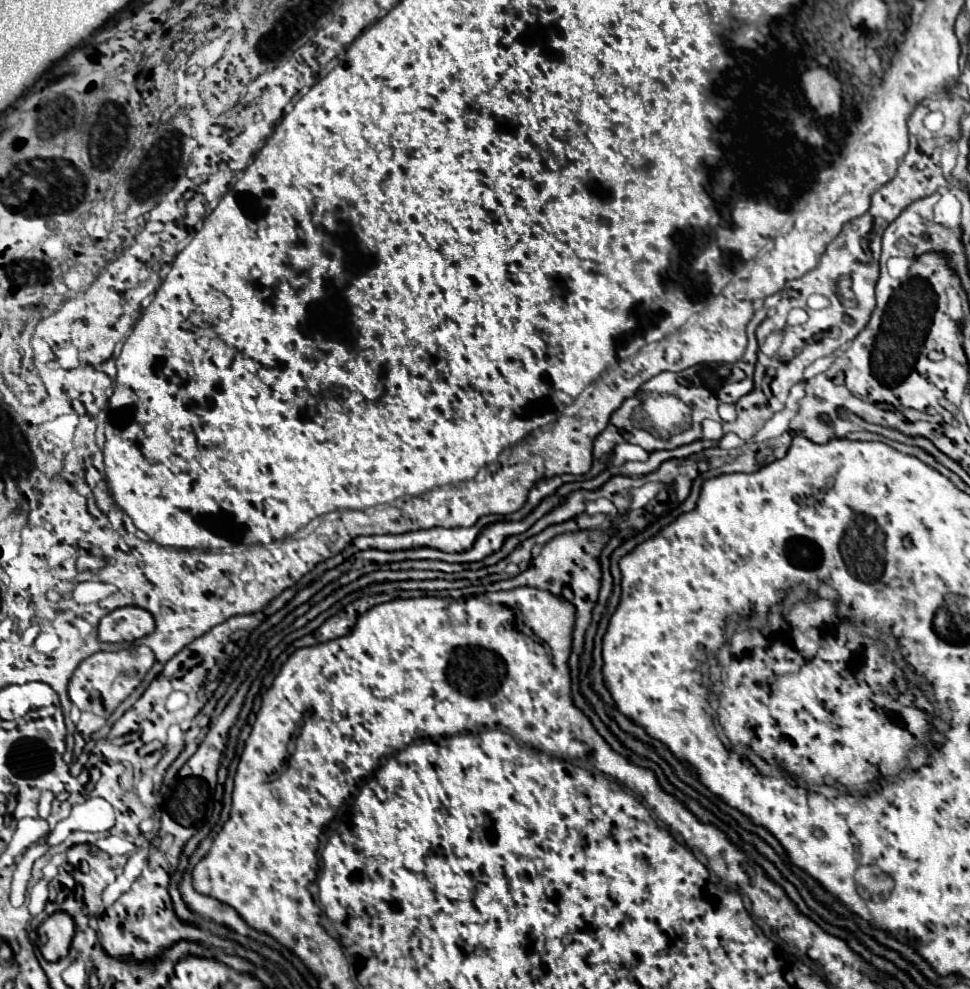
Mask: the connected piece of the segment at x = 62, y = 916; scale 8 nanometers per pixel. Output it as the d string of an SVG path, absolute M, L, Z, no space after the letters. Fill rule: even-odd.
M57 911L49 915L47 921L43 921L37 929L39 949L43 957L47 961L57 961L65 957L69 953L73 933L75 933L75 923L67 913Z

